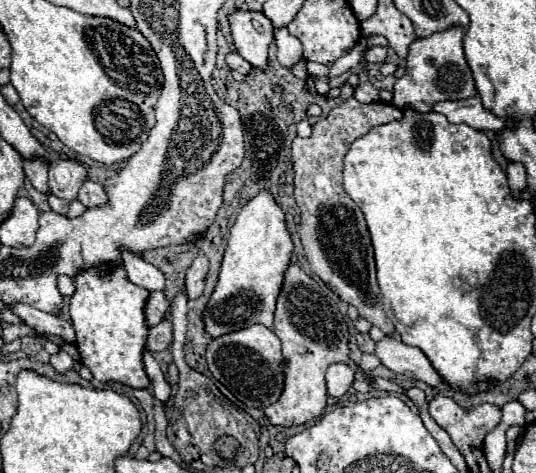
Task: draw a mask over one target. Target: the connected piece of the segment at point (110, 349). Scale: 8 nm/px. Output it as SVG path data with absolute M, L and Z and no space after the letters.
M112 268L110 274L102 276L98 270L84 270L74 278L76 292L70 300L70 316L76 330L76 348L80 352L80 360L90 368L92 376L100 382L120 382L130 388L150 388L150 380L144 372L142 350L146 348L146 320L144 320L144 304L148 298L148 290L134 286L124 268Z

